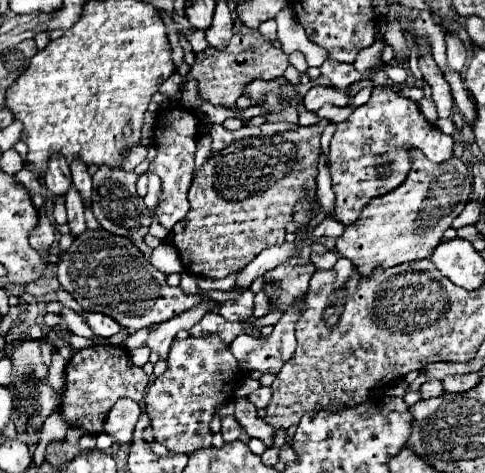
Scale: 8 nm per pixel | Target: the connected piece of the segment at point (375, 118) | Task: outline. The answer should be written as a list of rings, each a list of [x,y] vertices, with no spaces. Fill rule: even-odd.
[[[375,86],[369,102],[355,108],[345,122],[337,124],[337,132],[331,140],[329,162],[335,192],[335,220],[343,226],[353,224],[355,216],[359,216],[371,198],[389,194],[403,184],[411,170],[411,154],[407,150],[419,149],[431,162],[443,164],[451,158],[451,146],[453,138],[427,122],[417,102],[403,98],[395,90]]]

